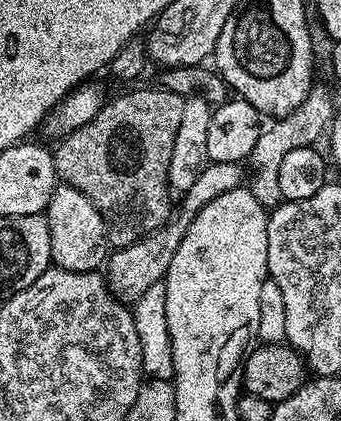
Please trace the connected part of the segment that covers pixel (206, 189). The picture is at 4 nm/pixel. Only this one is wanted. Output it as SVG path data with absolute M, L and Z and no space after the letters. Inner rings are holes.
M239 161L213 162L204 167L204 171L190 184L190 188L179 199L178 209L169 217L168 221L152 234L139 238L134 244L113 249L106 259L106 283L113 298L124 304L134 304L154 284L163 282L168 276L170 260L174 260L174 252L178 252L178 244L186 232L186 228L196 219L196 214L214 196L222 196L222 192L235 190L241 185L244 170Z

